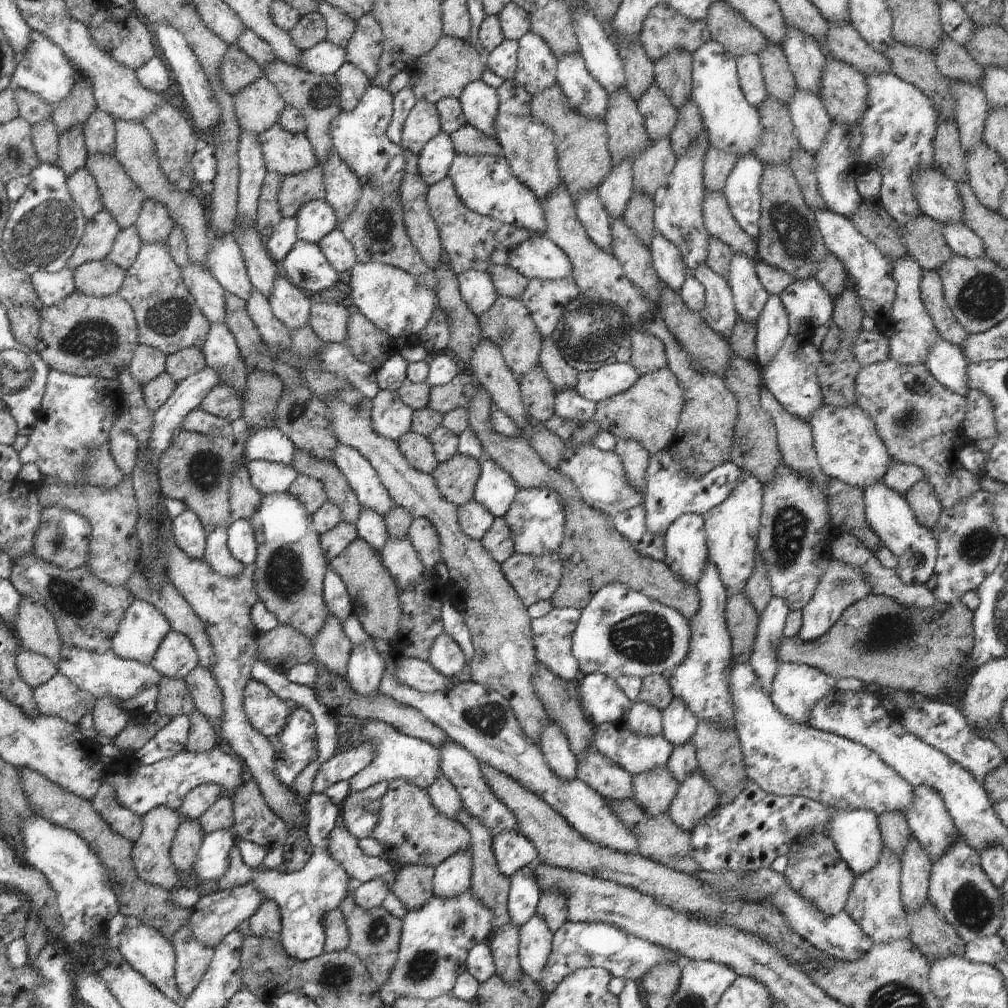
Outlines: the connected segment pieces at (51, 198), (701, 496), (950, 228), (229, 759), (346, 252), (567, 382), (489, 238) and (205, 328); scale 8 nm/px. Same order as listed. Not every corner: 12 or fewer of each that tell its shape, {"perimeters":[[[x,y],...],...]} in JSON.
{"perimeters":[[[39,163],[1,247],[27,275],[55,273],[87,220],[60,167]],[[670,448],[650,456],[646,528],[663,537],[683,514],[723,503],[743,473],[732,462],[702,478]],[[963,222],[946,224],[943,237],[956,255],[987,256],[982,239]],[[214,746],[151,765],[124,756],[103,782],[143,817],[179,812],[187,794],[217,784],[236,794],[241,758]],[[338,228],[316,244],[337,273],[357,263]],[[550,337],[541,339],[539,366],[556,390],[575,390],[579,372]],[[450,176],[429,215],[456,275],[486,272],[494,250],[534,234],[466,208]],[[167,242],[142,245],[117,294],[140,345],[203,347],[211,324]]]}

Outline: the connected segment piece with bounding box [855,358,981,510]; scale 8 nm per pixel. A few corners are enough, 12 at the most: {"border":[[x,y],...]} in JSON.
{"border":[[866,365],[856,404],[942,510],[981,489],[958,461],[967,397],[926,365]]}

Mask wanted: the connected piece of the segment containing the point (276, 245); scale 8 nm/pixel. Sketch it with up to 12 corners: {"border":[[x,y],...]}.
{"border":[[283,217],[264,243],[283,262],[298,239],[296,218]]}

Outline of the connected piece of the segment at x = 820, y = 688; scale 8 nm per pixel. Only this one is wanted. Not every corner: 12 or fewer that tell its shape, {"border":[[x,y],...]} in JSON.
{"border":[[782,663],[770,694],[788,719],[809,725],[837,680],[819,668]]}

